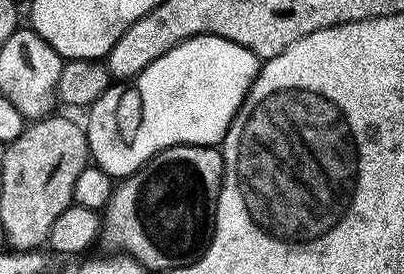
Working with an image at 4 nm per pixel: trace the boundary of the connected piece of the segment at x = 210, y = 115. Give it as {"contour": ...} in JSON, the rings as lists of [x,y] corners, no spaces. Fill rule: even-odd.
{"contour":[[[199,35],[195,39],[187,39],[173,49],[169,49],[169,53],[153,60],[140,75],[135,76],[133,81],[126,85],[111,85],[95,103],[90,105],[89,112],[91,112],[91,116],[85,119],[85,130],[87,132],[87,150],[94,166],[105,169],[105,173],[109,173],[112,177],[126,177],[132,175],[135,171],[141,170],[158,151],[164,151],[167,147],[176,147],[182,143],[222,144],[223,135],[229,129],[233,117],[238,113],[243,99],[247,96],[247,91],[253,85],[255,76],[259,73],[260,66],[261,60],[252,51],[237,45],[233,41],[225,41],[216,35]]]}

